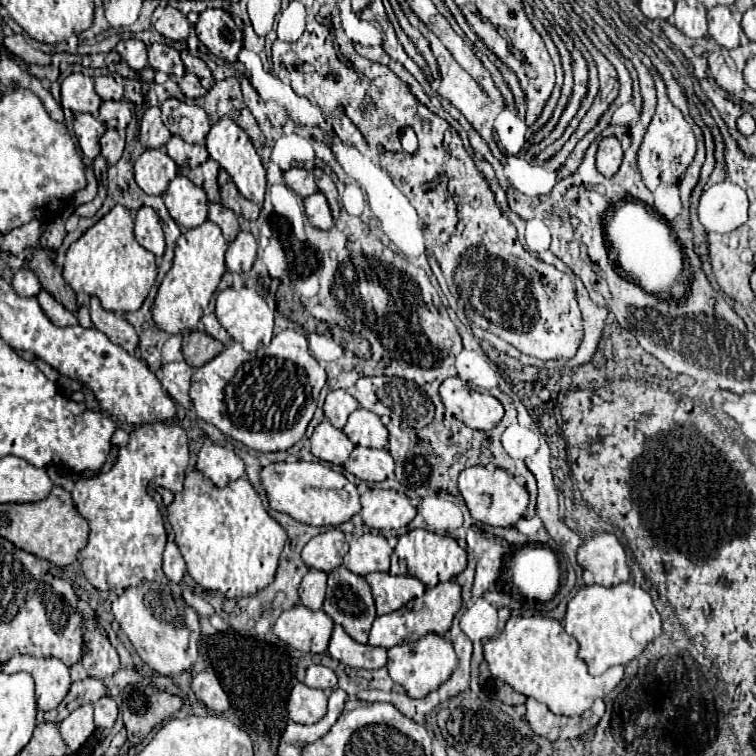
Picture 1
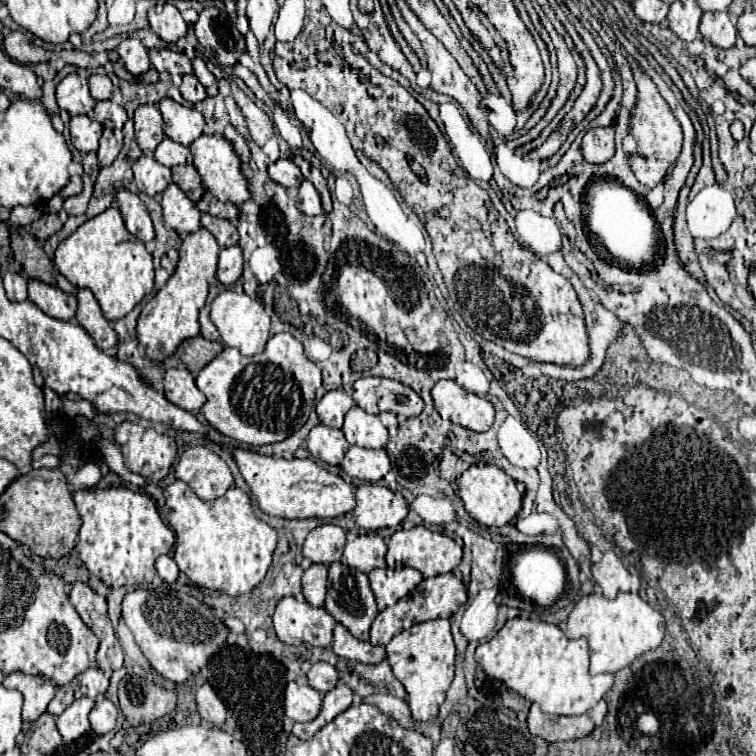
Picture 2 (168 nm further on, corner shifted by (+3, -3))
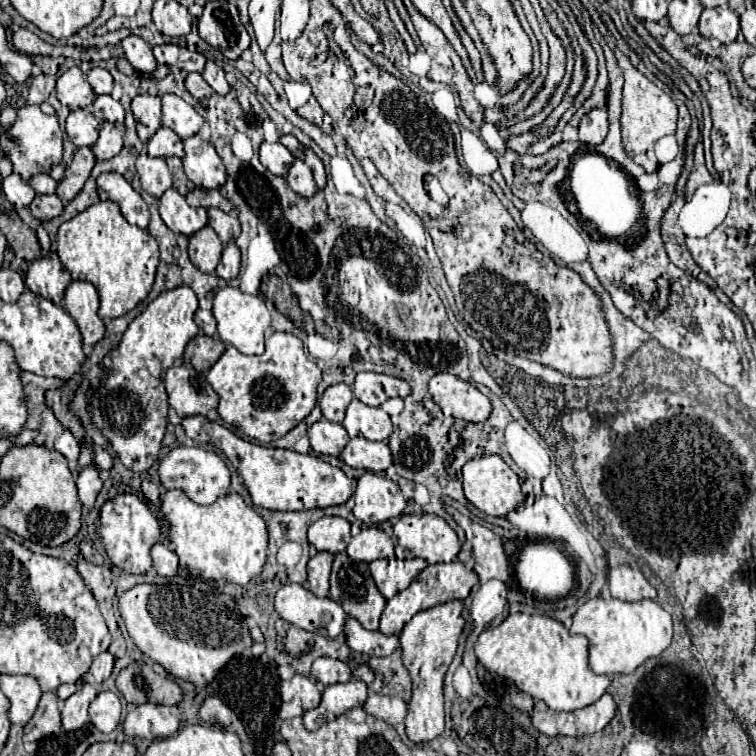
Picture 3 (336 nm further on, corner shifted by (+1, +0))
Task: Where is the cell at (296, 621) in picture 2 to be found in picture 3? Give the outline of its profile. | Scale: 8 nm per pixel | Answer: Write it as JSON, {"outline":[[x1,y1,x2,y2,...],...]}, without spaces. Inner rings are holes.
{"outline":[[298,583,284,585,276,593,276,611,284,621,324,637,338,637,346,623,346,613,340,603,330,597,316,597]]}

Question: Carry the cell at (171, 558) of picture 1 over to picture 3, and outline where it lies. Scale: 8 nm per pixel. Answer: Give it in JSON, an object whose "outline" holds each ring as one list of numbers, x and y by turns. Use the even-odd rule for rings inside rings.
{"outline":[[156,543,150,549,152,561,154,561,154,569,160,577,174,577,178,571,178,555,174,551,170,551,166,545]]}

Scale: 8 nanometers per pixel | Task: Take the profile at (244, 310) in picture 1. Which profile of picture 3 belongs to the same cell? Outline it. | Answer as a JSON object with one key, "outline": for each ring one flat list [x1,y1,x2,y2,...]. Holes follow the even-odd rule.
{"outline":[[228,285,228,287,218,289,214,297,212,313,216,317,216,323,218,323,216,333,222,343,234,345,244,355,262,355,264,353,264,335,266,335,266,329,270,327,270,313,266,309,264,299,246,295,240,289]]}

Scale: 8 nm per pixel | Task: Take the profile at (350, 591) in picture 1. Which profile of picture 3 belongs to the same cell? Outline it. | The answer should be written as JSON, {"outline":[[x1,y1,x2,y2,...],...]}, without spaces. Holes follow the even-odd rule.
{"outline":[[336,553,334,565,332,565,332,577,330,577,330,599,338,601,346,615,358,619,366,629,376,631,378,623,380,623,380,615,386,607,386,599,384,595,378,591,372,575,370,575,370,567,364,561,352,561,346,553]]}

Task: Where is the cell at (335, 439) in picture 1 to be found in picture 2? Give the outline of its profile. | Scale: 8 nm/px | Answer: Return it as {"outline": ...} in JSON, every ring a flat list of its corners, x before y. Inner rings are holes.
{"outline":[[318,424,308,434,308,452,326,464,340,464,348,448,350,444,346,442,342,430]]}

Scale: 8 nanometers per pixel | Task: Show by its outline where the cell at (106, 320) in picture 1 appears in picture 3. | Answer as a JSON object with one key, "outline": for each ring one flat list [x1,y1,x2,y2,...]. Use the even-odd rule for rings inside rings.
{"outline":[[72,281,62,297,62,307,76,321,82,343,94,345,104,337,104,323,98,317,98,293,92,283]]}

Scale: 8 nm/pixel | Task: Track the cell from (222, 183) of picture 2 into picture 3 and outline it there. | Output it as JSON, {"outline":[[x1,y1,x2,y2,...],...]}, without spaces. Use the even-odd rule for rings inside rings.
{"outline":[[192,135,184,141,182,163,186,177,196,187,218,189,220,183,224,183,226,179,226,167,220,155,216,155,214,145,200,139,198,135]]}

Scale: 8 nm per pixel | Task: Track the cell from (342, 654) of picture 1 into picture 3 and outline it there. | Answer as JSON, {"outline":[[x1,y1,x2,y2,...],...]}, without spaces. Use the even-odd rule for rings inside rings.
{"outline":[[352,617,346,621,344,633,346,633,346,641,348,641,350,649,372,655,372,657,392,655,400,645,398,635,384,635,380,631,368,631]]}

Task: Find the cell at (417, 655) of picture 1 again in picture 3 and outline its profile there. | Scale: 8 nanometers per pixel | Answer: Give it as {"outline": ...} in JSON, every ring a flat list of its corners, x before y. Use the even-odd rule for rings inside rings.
{"outline":[[454,599,442,605,424,609,416,613,400,633,404,667,410,671,410,677,414,683,412,701,408,703,408,715,406,715,406,735,414,743,428,743,444,733,442,683,444,683,446,669,452,663,452,657,456,653,462,629,466,625,462,617,462,607,464,603,460,599]]}

